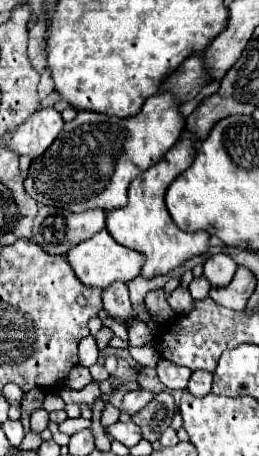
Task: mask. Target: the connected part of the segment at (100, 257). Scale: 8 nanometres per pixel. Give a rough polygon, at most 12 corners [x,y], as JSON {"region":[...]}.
{"region":[[106,230],[76,244],[68,262],[86,286],[130,282],[144,254]]}

